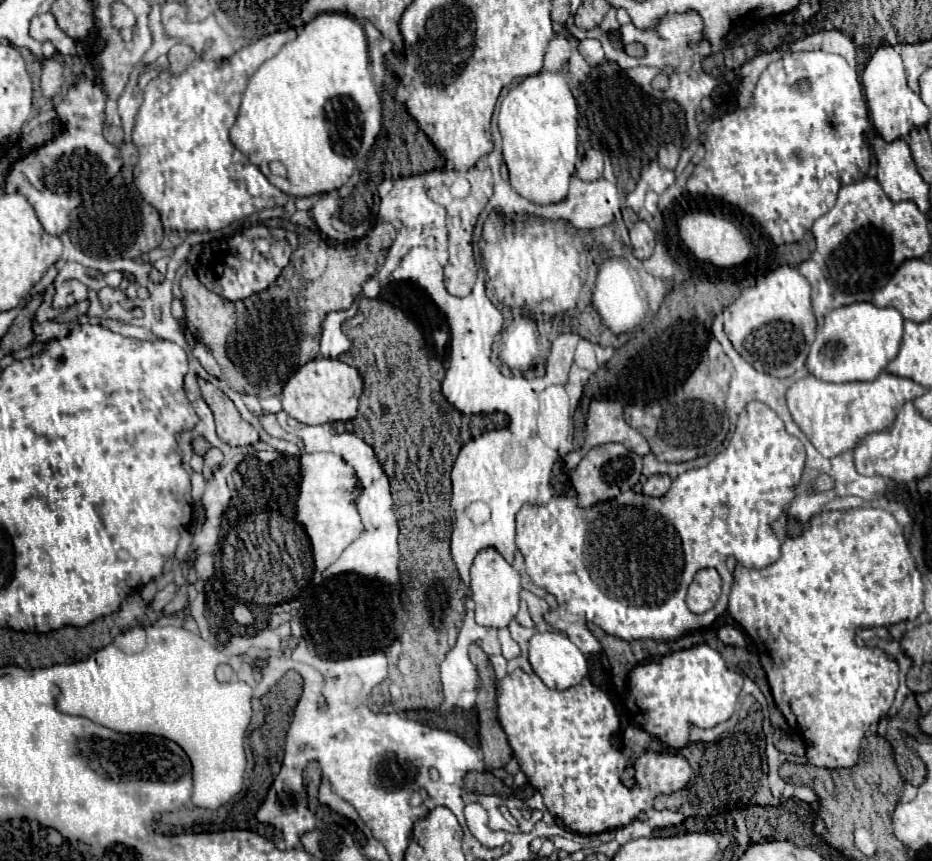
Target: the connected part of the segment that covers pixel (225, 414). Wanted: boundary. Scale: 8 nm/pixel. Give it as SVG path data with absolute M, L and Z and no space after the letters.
M200 381L200 389L204 401L214 413L216 431L224 443L232 447L246 447L254 445L260 439L260 433L240 417L236 405L218 387L208 381Z

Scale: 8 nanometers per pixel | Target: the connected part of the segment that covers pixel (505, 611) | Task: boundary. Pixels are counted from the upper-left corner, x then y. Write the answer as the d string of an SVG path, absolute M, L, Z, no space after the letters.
M486 549L476 555L474 565L470 569L472 575L472 601L476 603L476 623L484 627L502 629L508 627L508 623L518 613L518 595L522 591L520 587L520 575L518 571L504 561L504 557L496 549Z

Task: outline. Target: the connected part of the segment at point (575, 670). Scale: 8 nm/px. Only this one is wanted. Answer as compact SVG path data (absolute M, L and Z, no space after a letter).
M558 631L536 633L530 639L530 665L534 673L552 689L568 689L588 675L582 651Z

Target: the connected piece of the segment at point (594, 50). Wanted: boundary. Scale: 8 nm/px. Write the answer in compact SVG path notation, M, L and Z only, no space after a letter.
M584 39L584 41L580 41L580 45L578 45L578 51L582 53L582 57L594 67L594 65L598 65L598 41L596 39Z

